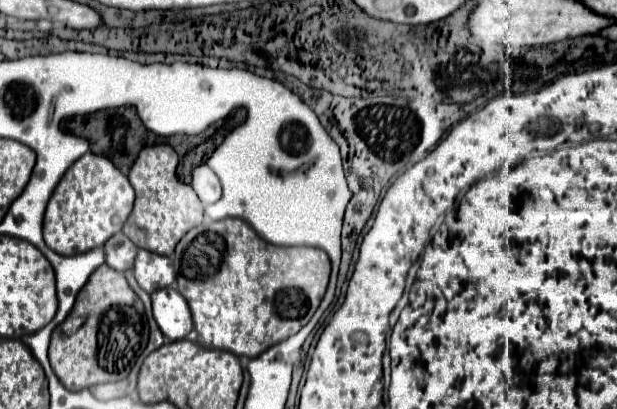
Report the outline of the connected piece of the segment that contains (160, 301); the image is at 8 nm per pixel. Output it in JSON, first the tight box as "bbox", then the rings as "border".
{"bbox":[151,287,194,341],"border":[[[173,287],[159,289],[151,295],[153,317],[169,341],[183,339],[194,328],[192,313],[187,301]]]}

